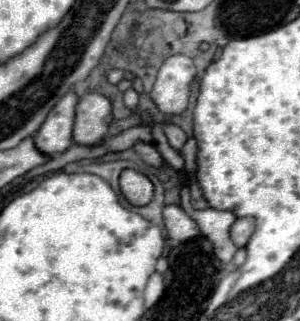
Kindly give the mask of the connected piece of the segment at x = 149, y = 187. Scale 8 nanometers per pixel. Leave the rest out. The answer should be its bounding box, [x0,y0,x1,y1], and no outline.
[119,169,153,205]

